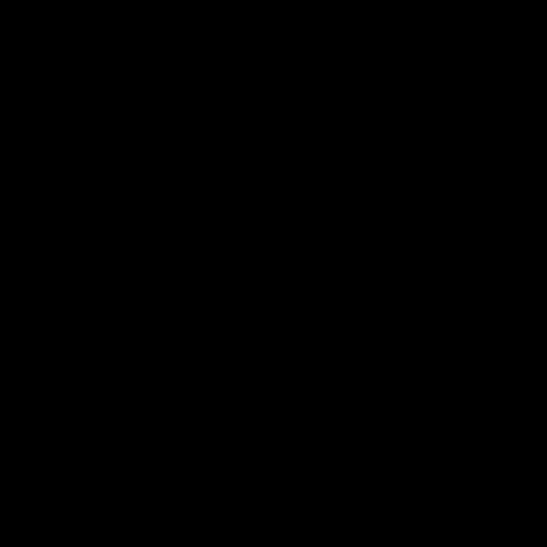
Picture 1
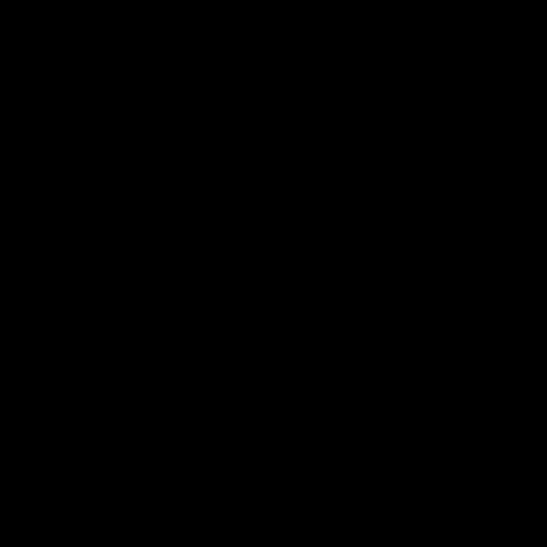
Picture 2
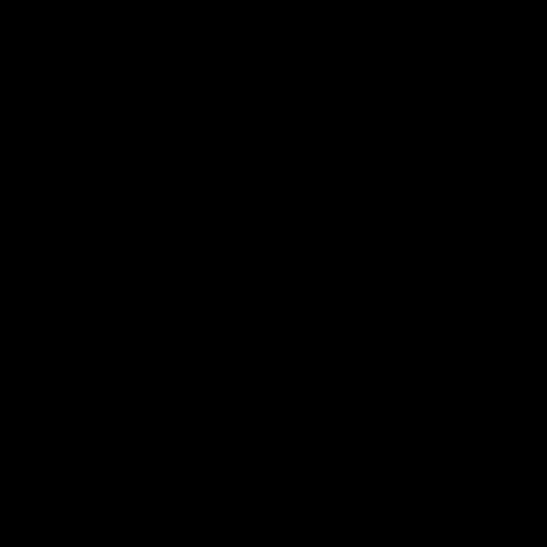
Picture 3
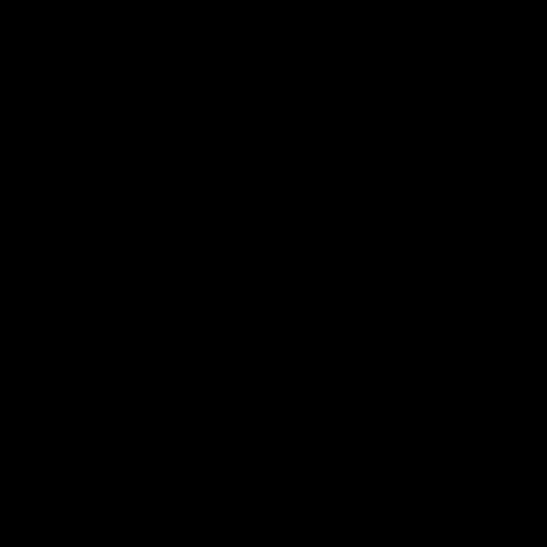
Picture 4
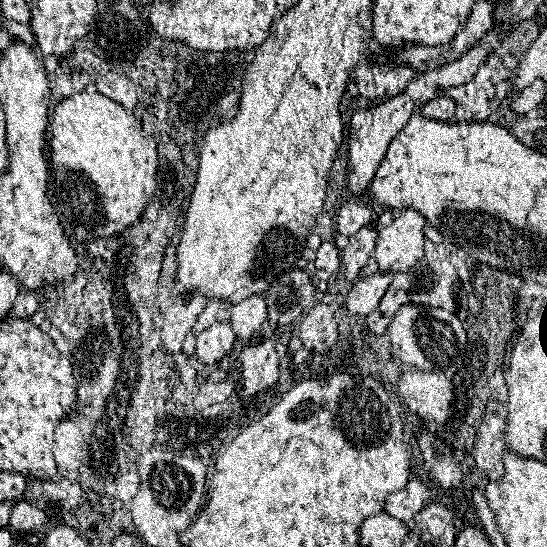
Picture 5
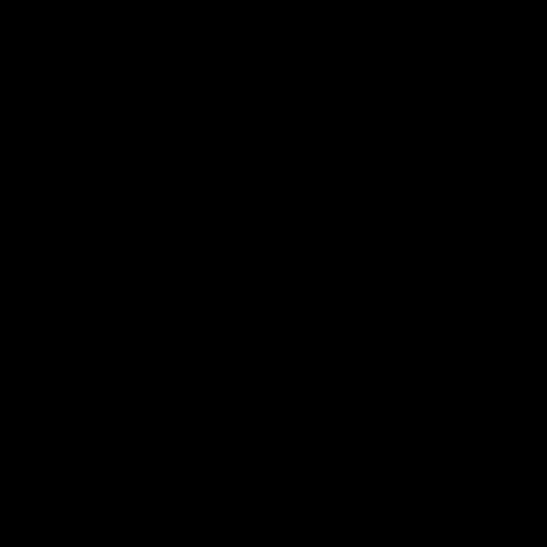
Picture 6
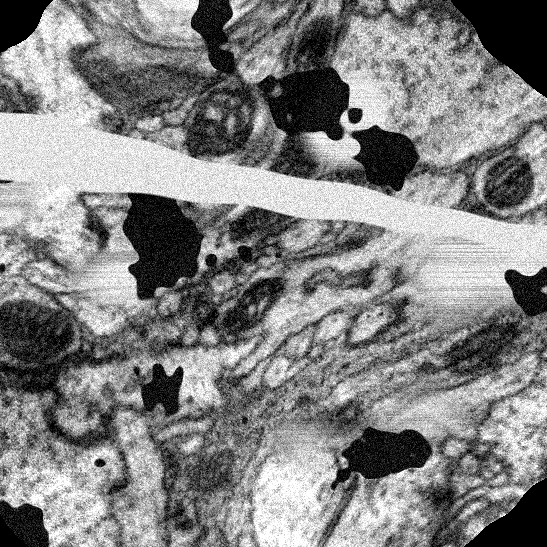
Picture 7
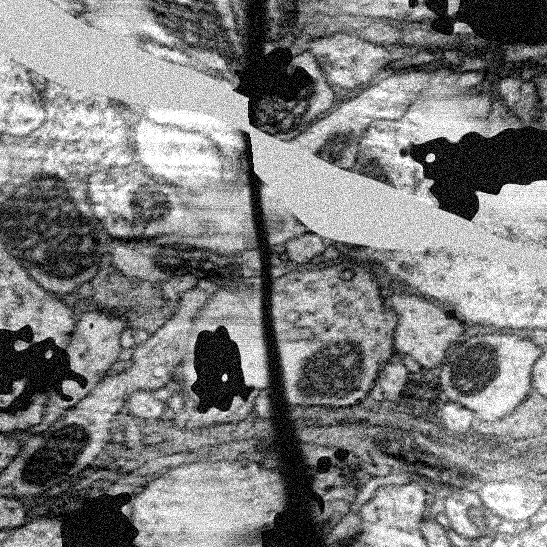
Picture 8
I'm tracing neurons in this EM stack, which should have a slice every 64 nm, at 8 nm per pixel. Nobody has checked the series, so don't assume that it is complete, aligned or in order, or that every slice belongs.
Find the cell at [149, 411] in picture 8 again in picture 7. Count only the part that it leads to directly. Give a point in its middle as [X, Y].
[189, 444]

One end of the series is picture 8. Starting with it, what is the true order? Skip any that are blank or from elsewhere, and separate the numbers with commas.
8, 7, 5

